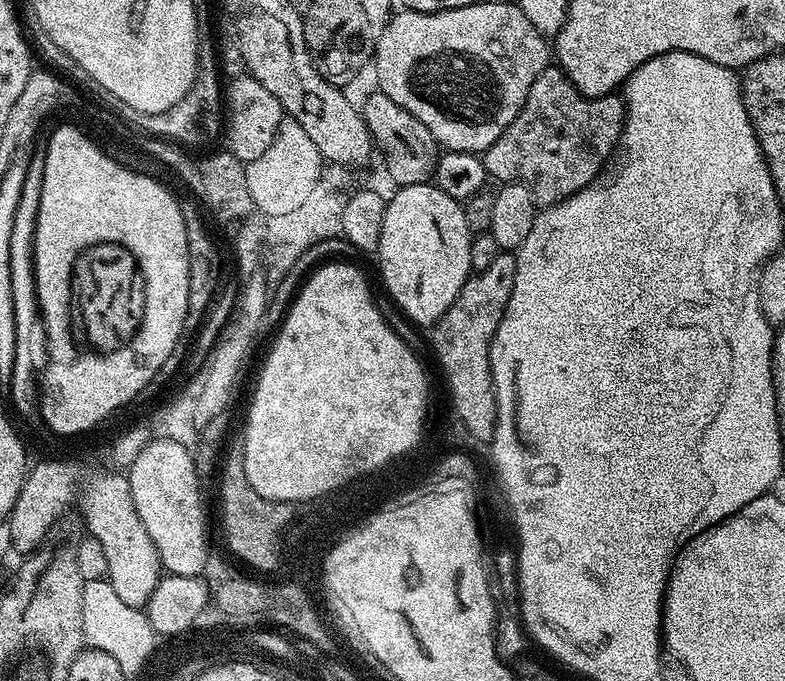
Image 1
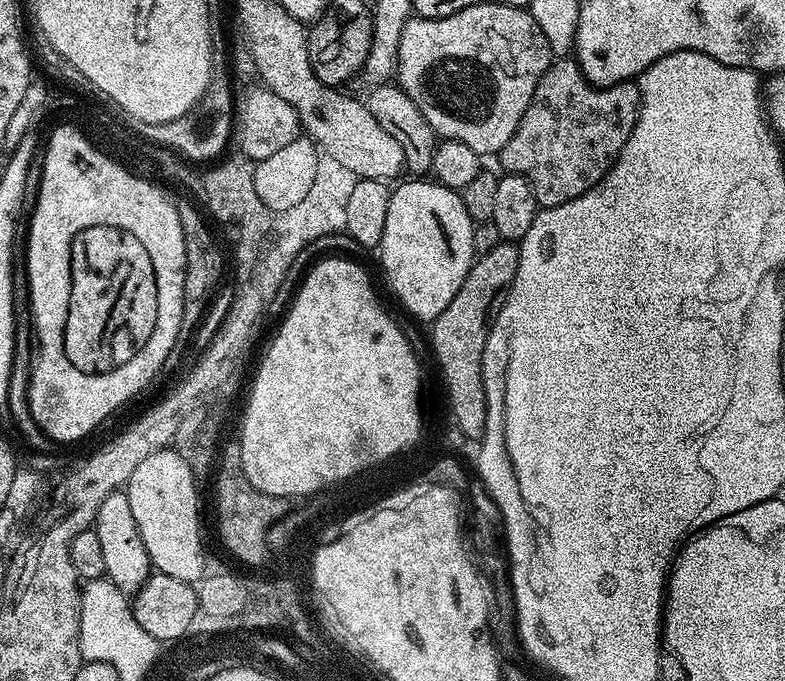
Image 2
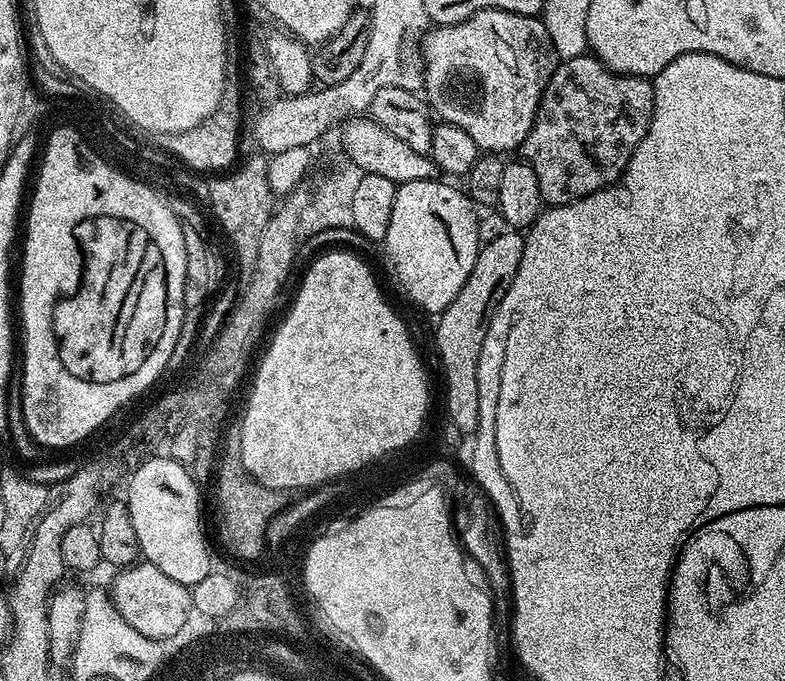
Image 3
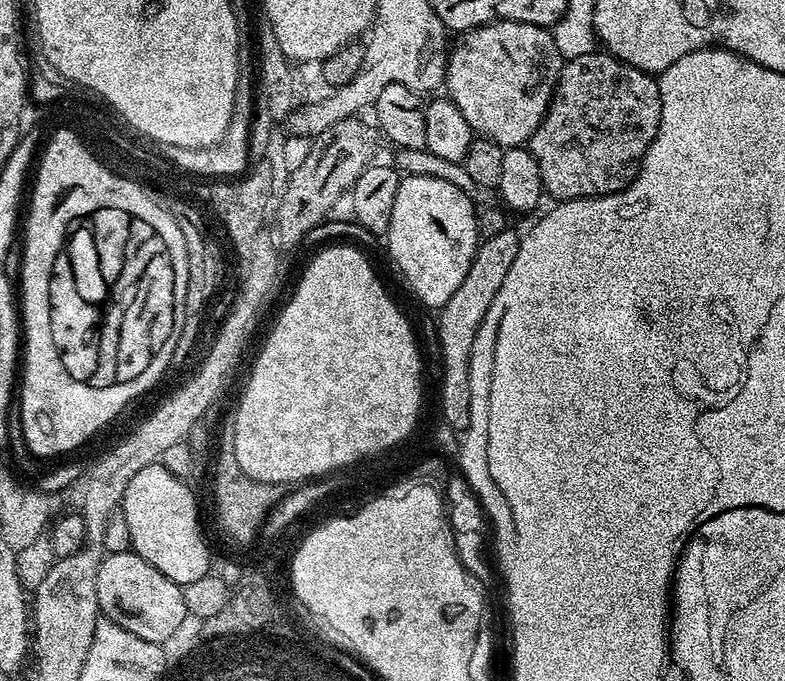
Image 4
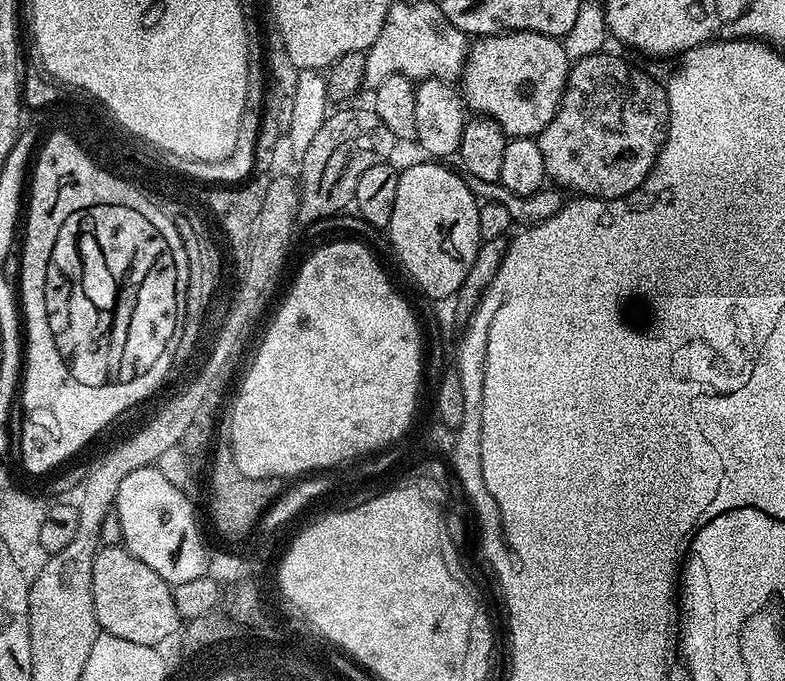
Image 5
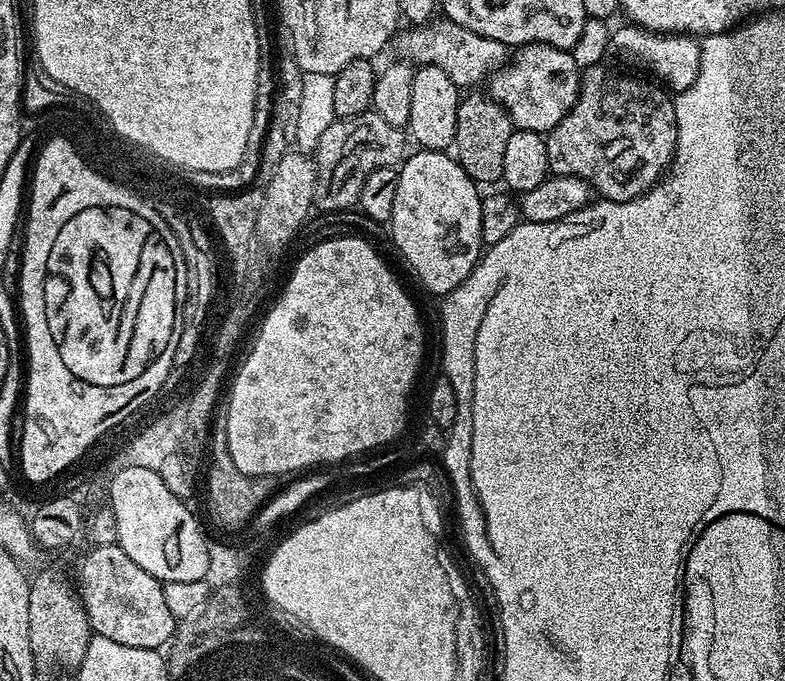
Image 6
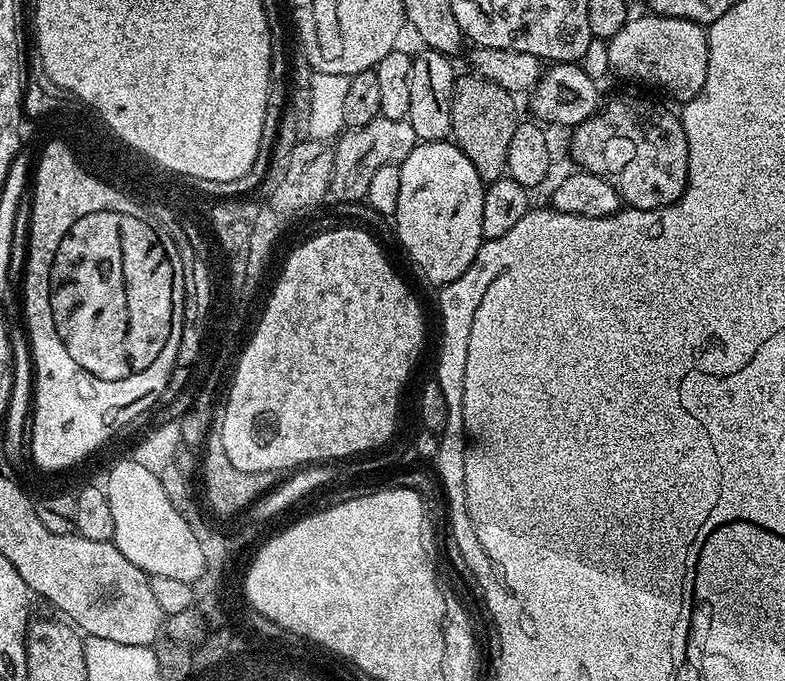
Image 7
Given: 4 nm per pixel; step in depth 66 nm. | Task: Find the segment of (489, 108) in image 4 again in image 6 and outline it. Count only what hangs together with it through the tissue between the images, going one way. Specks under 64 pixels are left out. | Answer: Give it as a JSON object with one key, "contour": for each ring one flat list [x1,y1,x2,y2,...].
{"contour":[[521,44,515,49,514,59,491,74,486,92,503,106,516,128,547,134,574,106,580,93,581,75,582,69,569,49,549,44]]}

